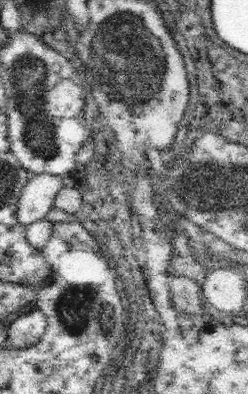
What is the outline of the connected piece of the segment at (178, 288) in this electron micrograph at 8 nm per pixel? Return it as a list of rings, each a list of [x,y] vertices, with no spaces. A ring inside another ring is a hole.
[[[186,277],[168,279],[170,305],[178,316],[196,317],[202,315],[203,300],[201,287]]]

